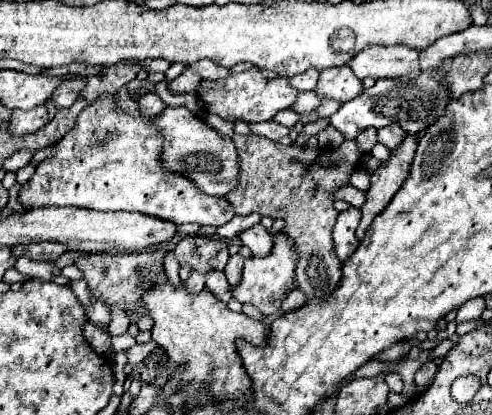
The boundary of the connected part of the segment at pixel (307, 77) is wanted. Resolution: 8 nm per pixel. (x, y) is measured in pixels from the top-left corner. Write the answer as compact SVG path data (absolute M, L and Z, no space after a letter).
M309 68L309 70L305 70L305 72L291 78L291 84L297 90L315 90L317 82L319 82L319 70L317 68Z

